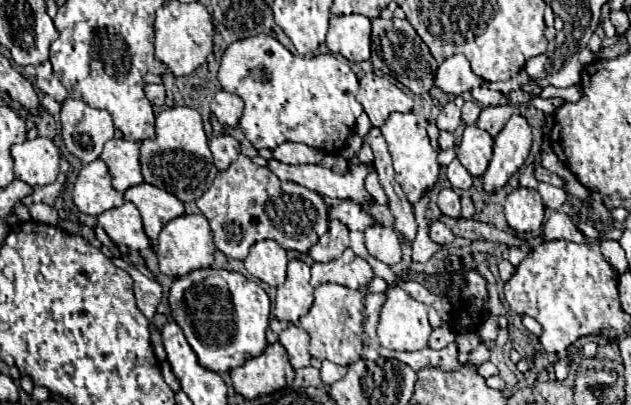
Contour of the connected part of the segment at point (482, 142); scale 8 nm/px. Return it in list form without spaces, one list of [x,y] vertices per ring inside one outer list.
[[[467,126],[457,150],[457,160],[473,178],[483,176],[493,152],[493,138],[477,126]]]

